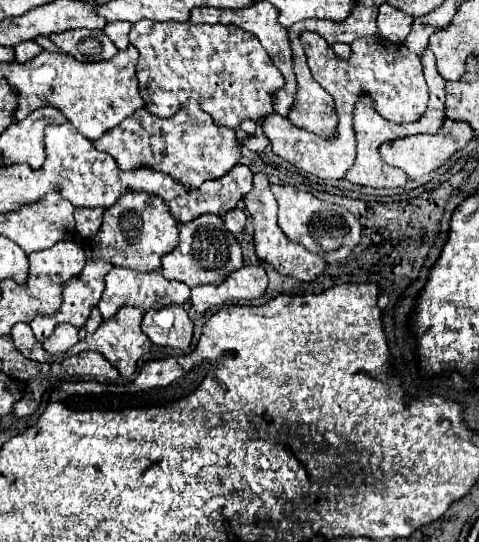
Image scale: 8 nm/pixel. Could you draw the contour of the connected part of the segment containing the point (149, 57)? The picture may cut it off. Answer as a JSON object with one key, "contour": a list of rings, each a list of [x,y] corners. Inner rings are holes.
{"contour":[[[140,19],[130,29],[130,45],[140,51],[138,81],[140,93],[146,99],[146,109],[158,117],[172,117],[190,99],[196,99],[202,111],[210,113],[214,123],[220,127],[236,129],[244,119],[258,121],[272,113],[272,91],[284,85],[282,73],[272,63],[266,49],[254,35],[234,25],[192,25],[192,23],[160,23]]]}

